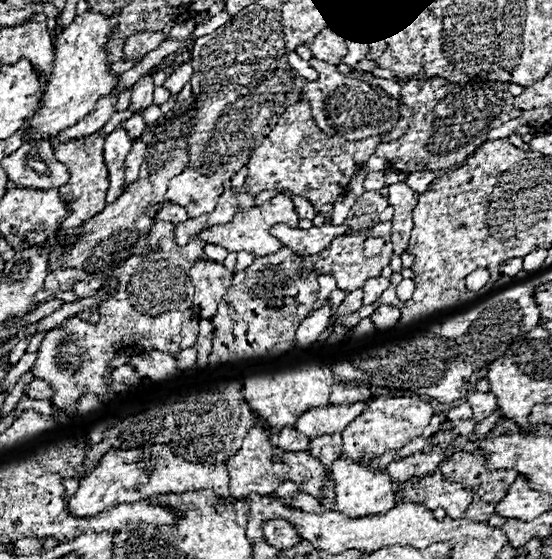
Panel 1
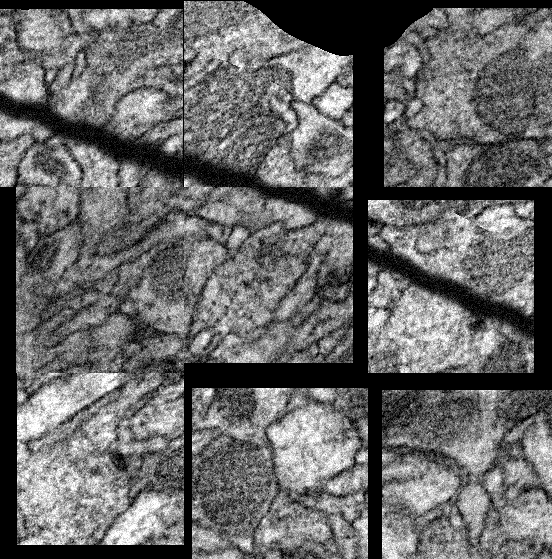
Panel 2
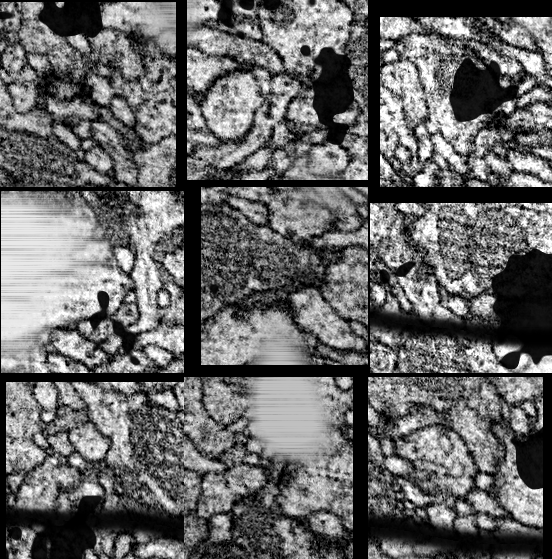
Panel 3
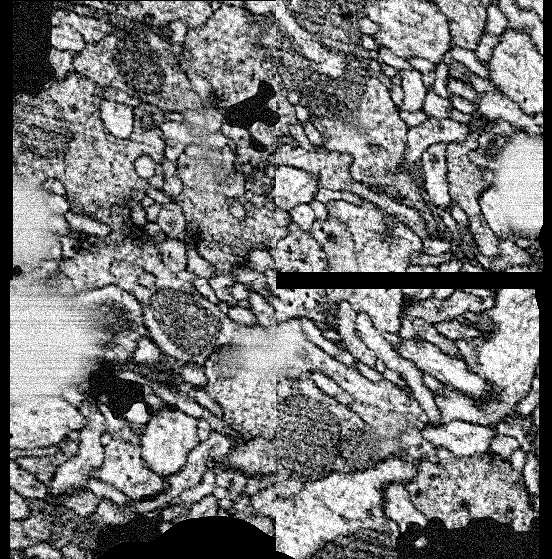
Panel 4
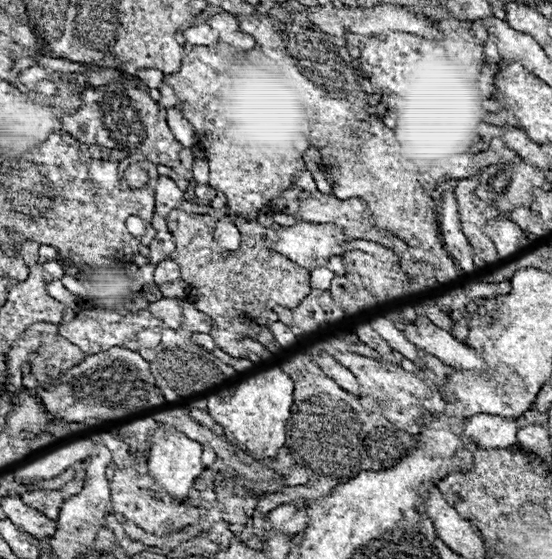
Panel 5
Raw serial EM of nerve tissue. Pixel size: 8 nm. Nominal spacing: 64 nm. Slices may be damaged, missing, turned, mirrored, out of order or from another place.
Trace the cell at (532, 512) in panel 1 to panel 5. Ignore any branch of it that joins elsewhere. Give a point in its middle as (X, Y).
(29, 521)

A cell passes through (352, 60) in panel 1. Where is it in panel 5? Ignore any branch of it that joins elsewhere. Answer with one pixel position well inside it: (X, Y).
(202, 34)

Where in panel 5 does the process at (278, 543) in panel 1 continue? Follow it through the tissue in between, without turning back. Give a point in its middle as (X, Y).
(292, 519)

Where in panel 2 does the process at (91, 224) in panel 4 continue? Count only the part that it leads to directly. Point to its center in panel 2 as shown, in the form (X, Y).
(468, 421)

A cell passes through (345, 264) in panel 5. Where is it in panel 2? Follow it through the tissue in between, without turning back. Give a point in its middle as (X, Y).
(174, 295)

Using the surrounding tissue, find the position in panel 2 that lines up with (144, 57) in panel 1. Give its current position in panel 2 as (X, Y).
(140, 118)

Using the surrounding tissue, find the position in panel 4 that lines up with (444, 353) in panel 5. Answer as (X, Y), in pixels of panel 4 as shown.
(425, 363)

